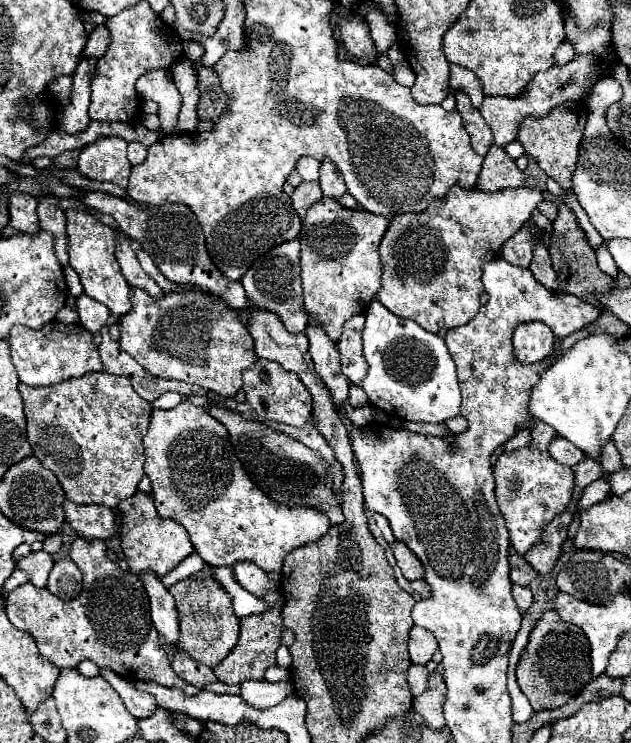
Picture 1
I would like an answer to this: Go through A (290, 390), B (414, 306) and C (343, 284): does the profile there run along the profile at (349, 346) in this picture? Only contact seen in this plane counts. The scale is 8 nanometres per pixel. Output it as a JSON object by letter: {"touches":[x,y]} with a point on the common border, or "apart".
{"A":"apart","B":"apart","C":{"touches":[345,322]}}

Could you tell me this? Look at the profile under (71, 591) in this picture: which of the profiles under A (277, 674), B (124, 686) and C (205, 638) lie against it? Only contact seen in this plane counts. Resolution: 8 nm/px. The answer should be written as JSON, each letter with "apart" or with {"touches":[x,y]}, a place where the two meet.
{"A":"apart","B":"apart","C":"apart"}

